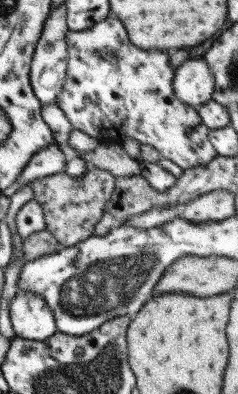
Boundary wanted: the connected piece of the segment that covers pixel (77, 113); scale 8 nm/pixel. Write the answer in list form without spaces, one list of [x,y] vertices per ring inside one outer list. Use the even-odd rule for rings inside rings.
[[[109,16],[87,30],[66,32],[66,73],[54,103],[64,112],[74,130],[81,131],[99,142],[122,144],[135,139],[154,147],[160,157],[168,159],[183,170],[206,165],[218,154],[207,134],[209,129],[202,123],[197,110],[180,101],[172,89],[174,68],[168,62],[168,52],[148,50],[130,43],[122,22]]]

